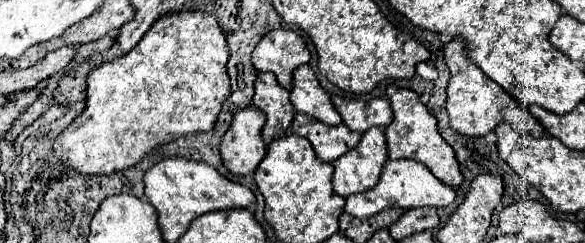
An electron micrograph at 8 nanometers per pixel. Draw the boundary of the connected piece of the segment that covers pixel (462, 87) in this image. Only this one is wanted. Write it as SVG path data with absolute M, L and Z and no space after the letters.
M453 38L449 44L445 44L445 64L451 72L451 82L447 88L447 112L451 120L451 128L465 136L485 136L487 132L495 130L497 124L507 122L515 130L529 134L533 138L543 138L545 130L541 124L531 116L527 108L523 108L513 96L509 96L499 84L495 84L487 74L479 70L477 64L471 62L467 54L467 44L463 38Z

